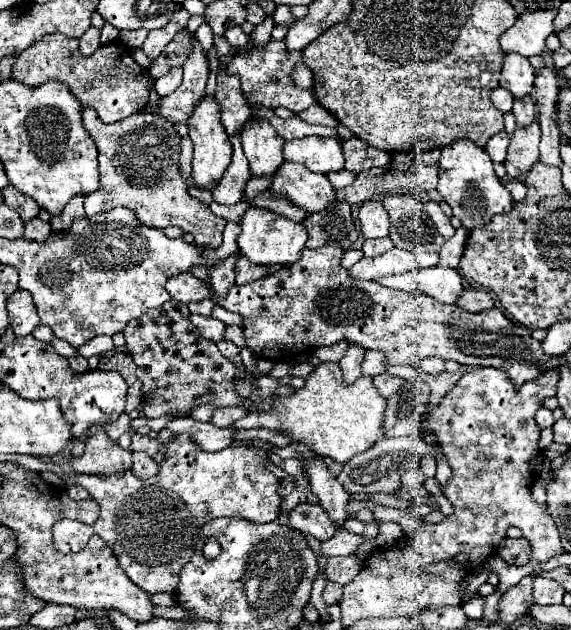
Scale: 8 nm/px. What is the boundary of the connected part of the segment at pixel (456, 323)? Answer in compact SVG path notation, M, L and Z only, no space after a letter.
M322 246L316 250L304 248L298 262L288 264L252 284L232 286L228 298L218 304L230 312L242 314L246 346L254 352L254 356L272 362L292 362L292 358L302 352L330 346L338 340L348 340L350 344L358 344L362 348L380 350L390 366L414 366L418 360L428 356L456 360L464 366L494 366L510 376L514 390L520 390L522 384L546 374L542 364L548 362L550 356L542 350L542 342L532 338L532 330L506 318L498 308L484 310L480 314L468 314L466 310L460 310L460 306L442 304L428 294L394 290L372 280L356 280L348 274L348 270L340 266L342 256L344 250L338 246Z

